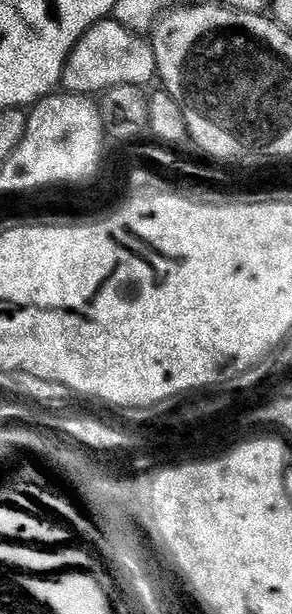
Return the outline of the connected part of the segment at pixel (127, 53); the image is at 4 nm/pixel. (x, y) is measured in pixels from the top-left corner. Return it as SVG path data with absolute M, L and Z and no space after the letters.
M113 18L93 24L66 57L61 79L64 88L66 84L65 91L70 94L106 94L112 88L142 86L145 80L153 81L156 74L150 71L150 60L146 60L146 50L151 45L138 40L137 35Z

